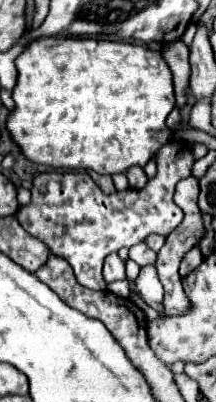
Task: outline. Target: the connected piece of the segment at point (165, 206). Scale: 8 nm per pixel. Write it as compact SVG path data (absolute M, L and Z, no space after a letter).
M174 139L170 143L166 143L158 153L156 153L156 161L158 161L158 173L156 177L152 177L148 181L148 185L144 189L126 189L126 191L114 191L110 195L102 193L102 189L92 181L92 177L86 171L68 171L68 173L40 173L34 177L32 183L32 201L30 205L20 207L20 211L16 213L20 225L34 237L38 237L42 243L48 245L48 249L66 259L72 269L74 275L78 279L80 285L88 287L88 289L106 289L106 281L102 277L102 263L104 257L118 251L120 247L132 247L140 241L144 241L146 235L150 233L158 233L158 235L170 235L182 221L184 213L182 209L174 203L172 195L174 195L174 187L180 179L190 177L192 175L192 165L194 165L194 155L192 149L188 147L186 141L182 139Z

